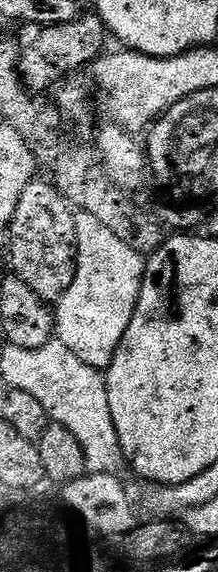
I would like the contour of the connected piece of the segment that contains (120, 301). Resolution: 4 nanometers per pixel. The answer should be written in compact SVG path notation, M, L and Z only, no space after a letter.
M77 211L74 215L74 223L77 234L77 274L68 292L56 304L54 332L57 339L66 344L85 364L104 372L114 362L115 354L121 346L121 338L136 314L146 281L146 260L143 255L116 236L114 231L102 225L94 215Z

